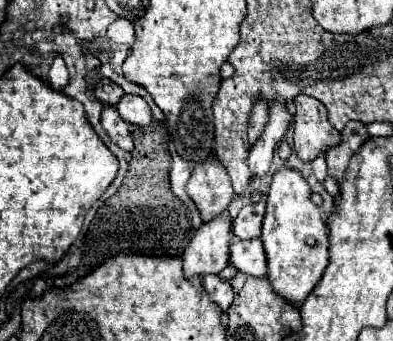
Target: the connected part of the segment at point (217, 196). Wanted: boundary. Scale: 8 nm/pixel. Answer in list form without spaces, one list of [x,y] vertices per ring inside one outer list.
[[[208,157],[200,167],[194,167],[186,191],[198,207],[204,223],[226,211],[234,199],[228,173],[216,163],[216,157]]]

